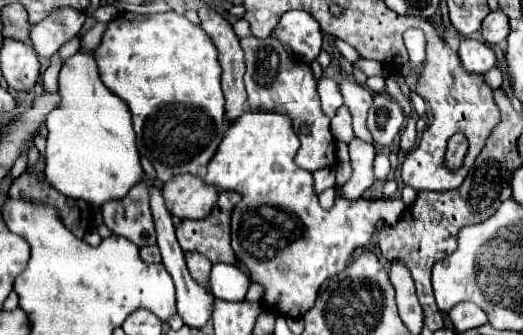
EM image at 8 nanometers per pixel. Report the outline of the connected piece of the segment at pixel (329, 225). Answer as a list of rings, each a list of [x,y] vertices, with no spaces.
[[[245,111],[227,127],[219,151],[213,155],[205,175],[205,183],[219,187],[219,191],[237,191],[243,197],[231,219],[233,251],[237,259],[251,271],[251,281],[265,287],[263,301],[267,309],[291,319],[303,317],[313,307],[319,287],[347,267],[351,253],[357,247],[367,245],[379,221],[393,225],[405,209],[401,199],[345,199],[339,191],[335,193],[335,205],[331,209],[323,209],[313,187],[313,175],[295,165],[297,151],[299,139],[287,115]]]

